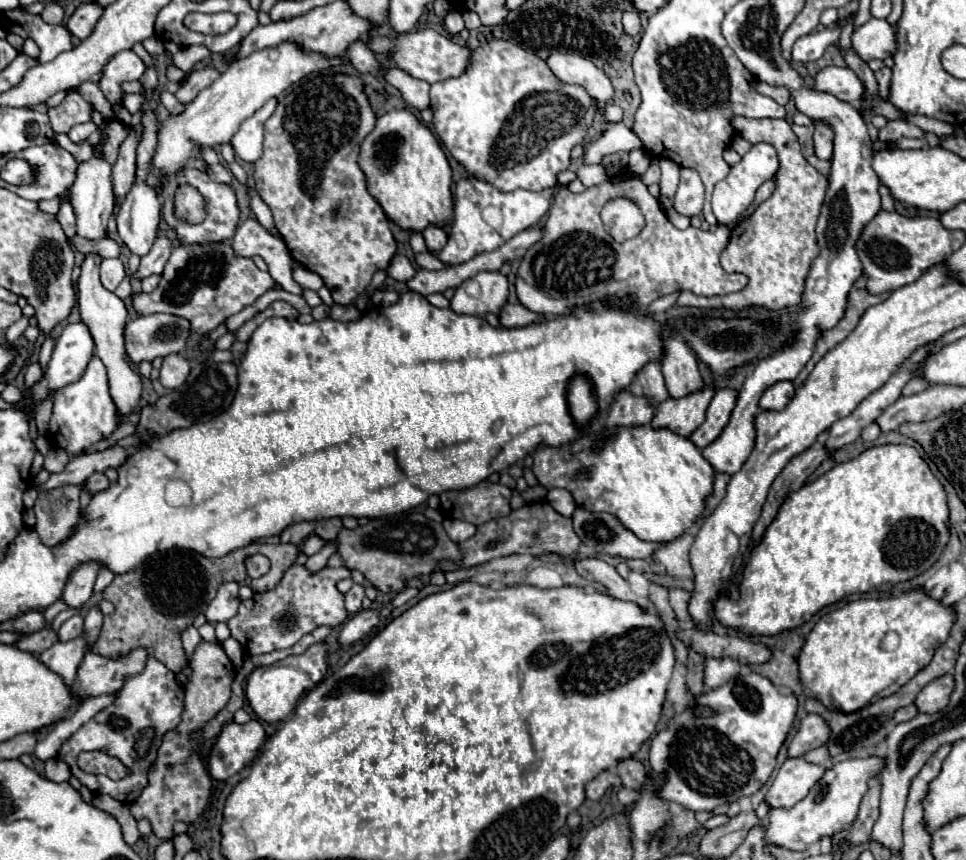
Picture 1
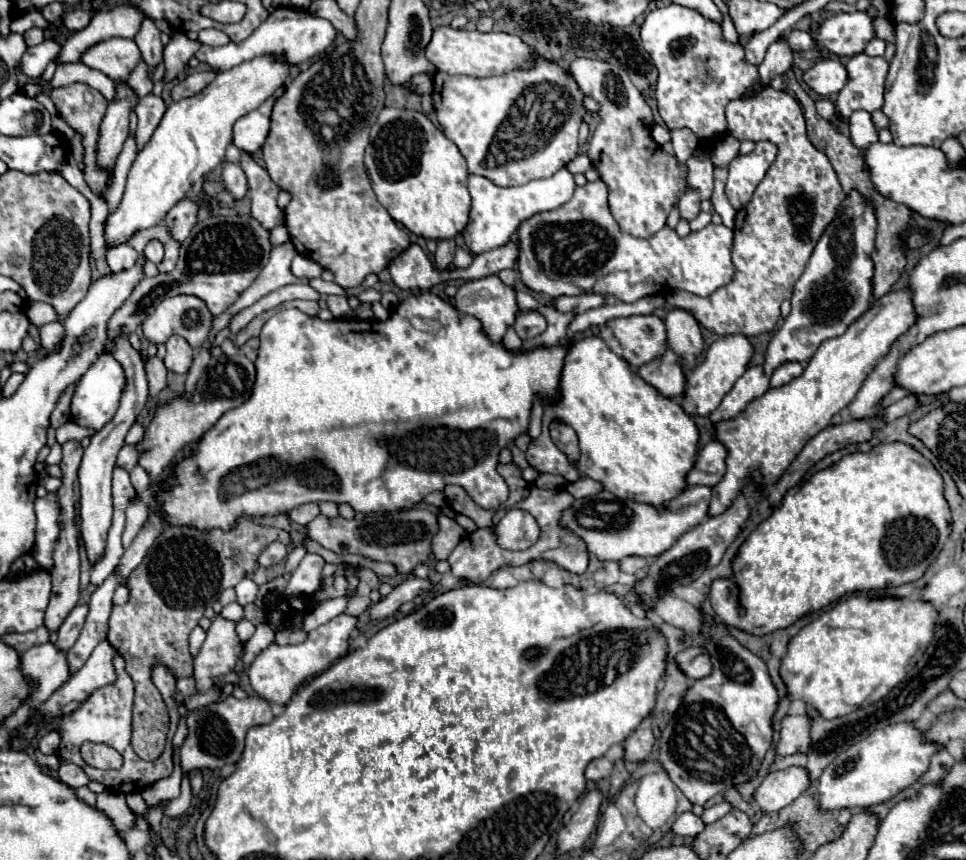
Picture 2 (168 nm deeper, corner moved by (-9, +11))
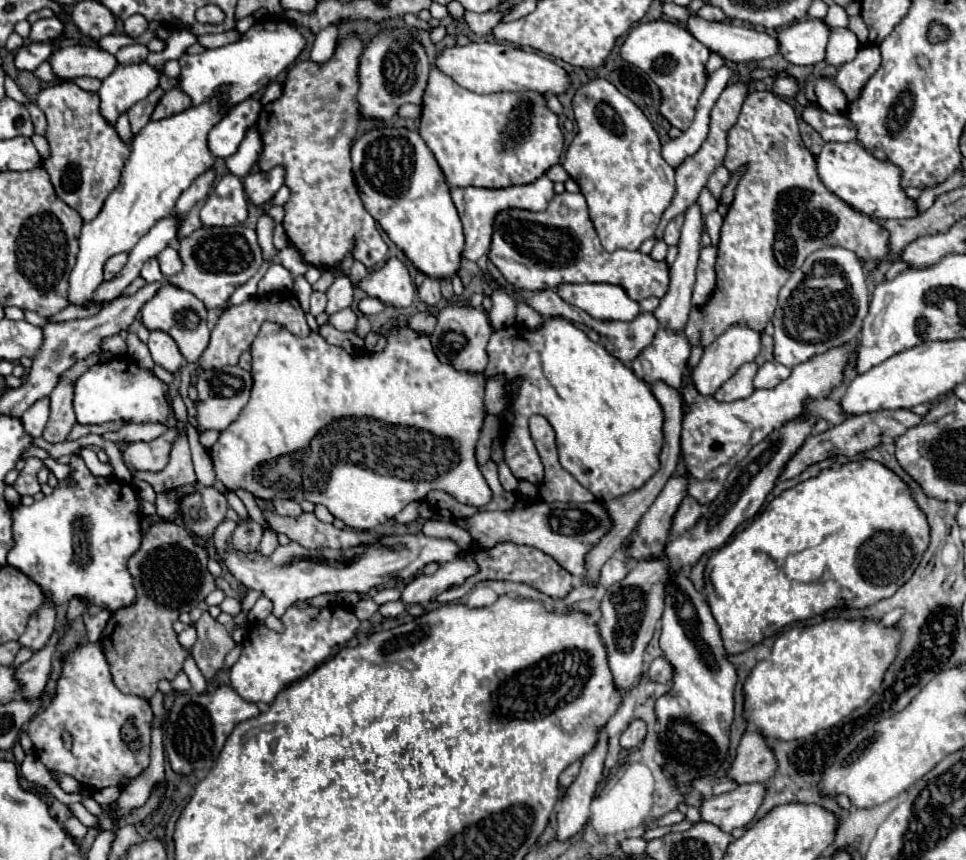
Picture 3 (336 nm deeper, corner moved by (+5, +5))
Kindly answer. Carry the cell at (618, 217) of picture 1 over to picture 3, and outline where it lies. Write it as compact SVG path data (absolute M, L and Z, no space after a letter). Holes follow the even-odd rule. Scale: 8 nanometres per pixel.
M598 77L580 85L574 93L572 107L578 123L578 133L566 151L564 169L580 185L580 191L588 201L590 219L596 227L602 247L606 251L636 251L648 237L654 235L666 207L670 207L670 199L674 199L674 169L662 159L658 135L646 115L610 81Z

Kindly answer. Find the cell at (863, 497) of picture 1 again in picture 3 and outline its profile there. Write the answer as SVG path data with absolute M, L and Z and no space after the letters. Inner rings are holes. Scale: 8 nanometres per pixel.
M862 459L862 461L850 461L844 463L840 467L830 467L830 469L822 469L816 477L798 483L796 487L784 491L782 495L778 495L776 499L772 499L766 509L762 511L762 515L758 515L744 531L740 531L732 541L728 541L722 549L714 551L708 559L706 565L706 593L708 593L708 605L712 609L714 619L718 621L718 627L722 631L722 639L724 639L724 649L730 655L742 653L754 645L758 645L762 639L772 637L774 631L780 631L784 625L790 625L794 621L800 619L810 619L814 615L824 613L824 609L830 607L838 607L838 605L846 605L846 607L868 607L874 605L880 599L892 597L916 571L916 567L922 561L924 551L928 549L930 543L930 525L926 521L926 515L922 515L922 509L918 507L918 503L914 503L914 495L910 495L910 487L888 467L884 467L878 461L872 459Z

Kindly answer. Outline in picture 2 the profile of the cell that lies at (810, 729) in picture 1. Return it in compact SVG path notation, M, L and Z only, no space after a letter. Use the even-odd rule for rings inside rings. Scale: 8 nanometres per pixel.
M806 715L784 717L780 723L780 739L776 743L776 755L786 757L792 753L806 753L808 729L810 729L810 719Z

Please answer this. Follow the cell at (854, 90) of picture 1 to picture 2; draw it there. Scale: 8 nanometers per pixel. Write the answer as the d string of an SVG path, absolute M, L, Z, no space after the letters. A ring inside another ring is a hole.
M822 59L812 69L804 71L802 75L804 83L818 95L832 95L838 93L844 87L844 81L848 79L846 67L836 59Z

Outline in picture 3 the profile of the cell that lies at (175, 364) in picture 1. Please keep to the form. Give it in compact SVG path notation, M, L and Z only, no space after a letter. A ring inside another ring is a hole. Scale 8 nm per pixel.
M152 331L150 333L150 341L148 341L148 349L152 353L152 359L156 365L160 365L162 369L166 369L168 373L176 373L182 363L184 357L178 351L178 345L174 343L174 339L164 333L164 331Z

